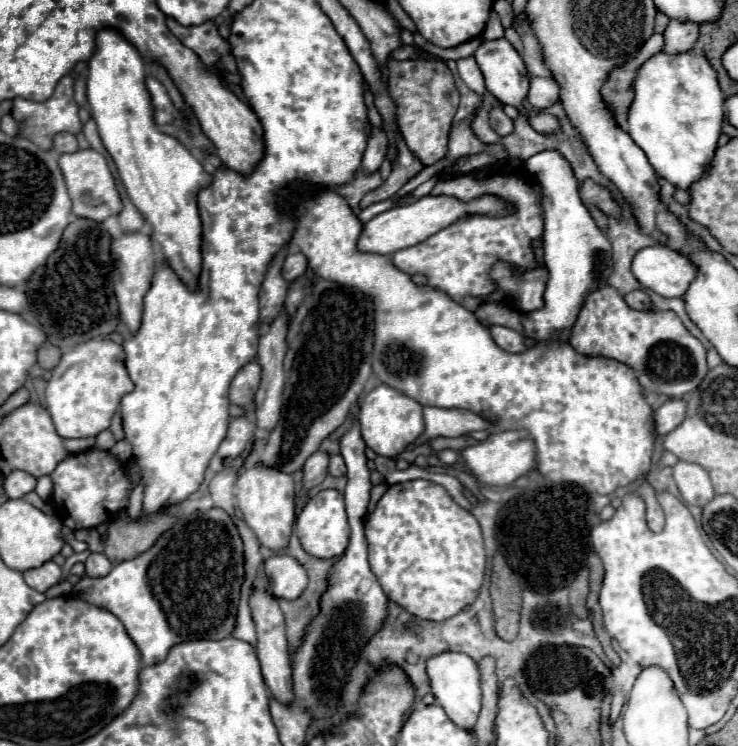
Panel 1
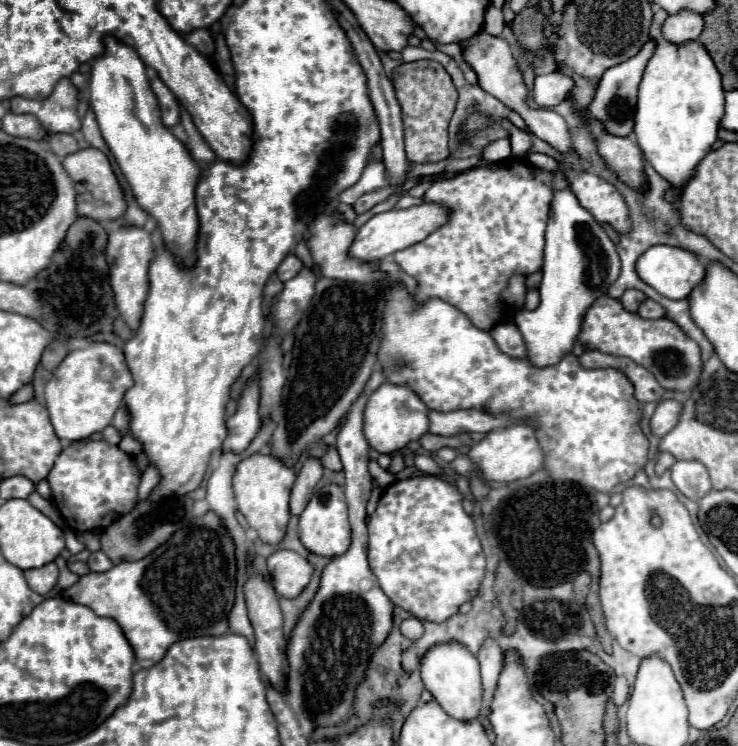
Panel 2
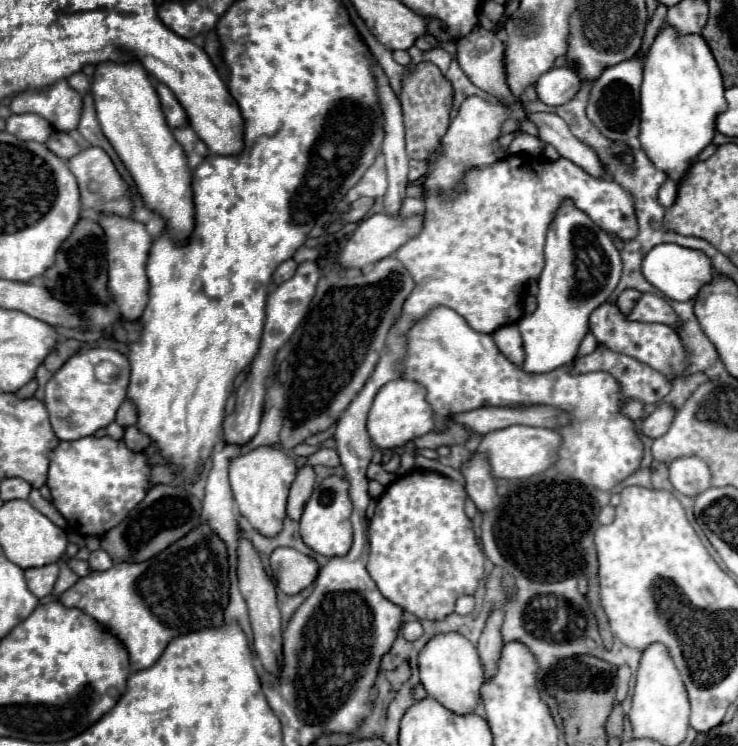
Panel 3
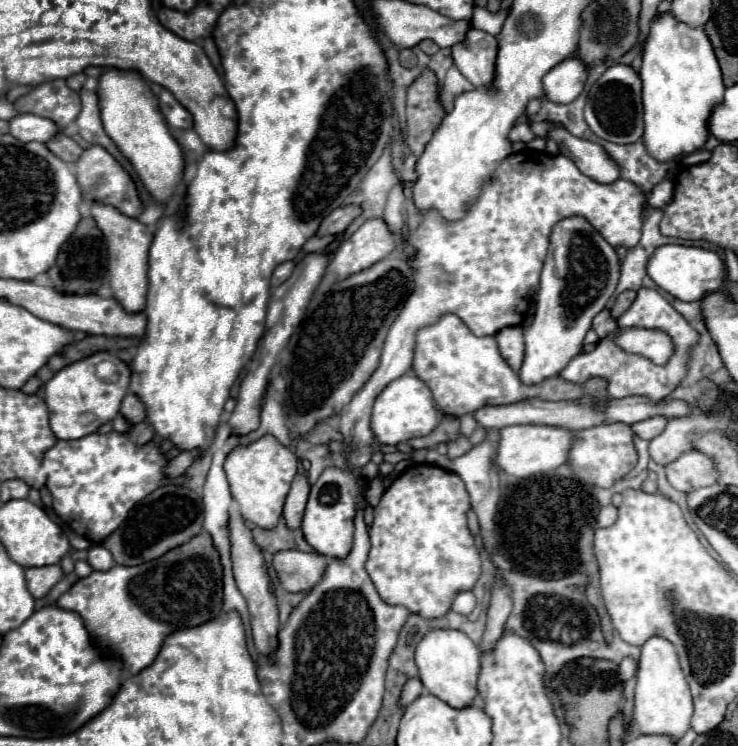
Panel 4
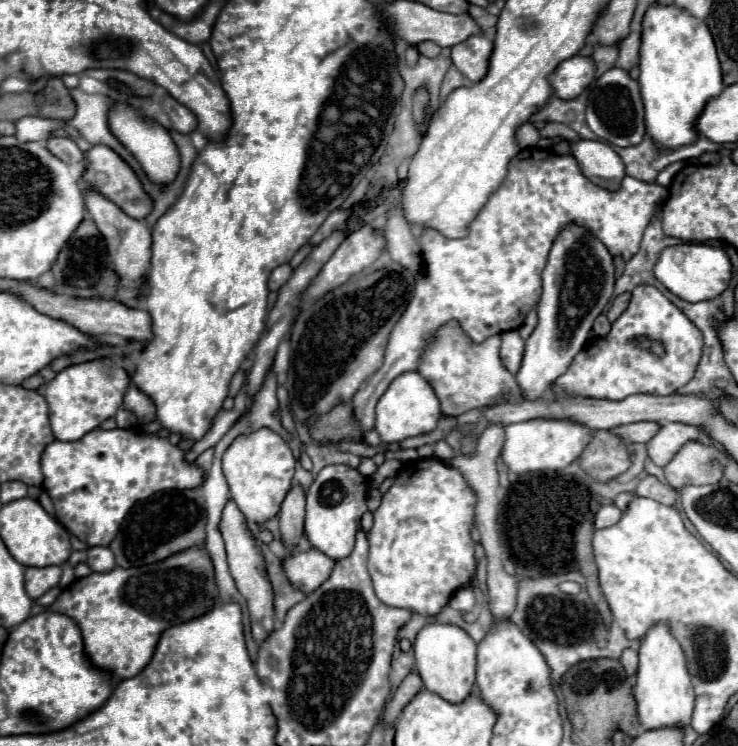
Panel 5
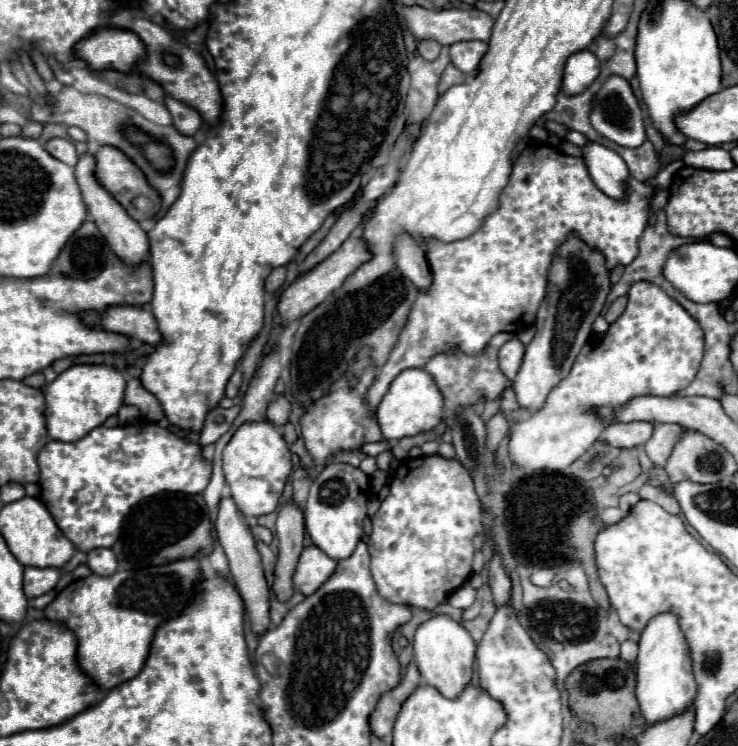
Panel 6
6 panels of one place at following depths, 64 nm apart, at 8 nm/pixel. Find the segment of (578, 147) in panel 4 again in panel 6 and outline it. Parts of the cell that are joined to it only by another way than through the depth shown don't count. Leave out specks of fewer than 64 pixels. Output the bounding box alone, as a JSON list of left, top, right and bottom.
[584,142,628,200]

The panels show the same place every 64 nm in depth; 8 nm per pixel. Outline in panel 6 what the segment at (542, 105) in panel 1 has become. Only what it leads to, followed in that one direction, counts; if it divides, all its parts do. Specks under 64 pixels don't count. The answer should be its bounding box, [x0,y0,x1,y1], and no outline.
[562,50,600,94]

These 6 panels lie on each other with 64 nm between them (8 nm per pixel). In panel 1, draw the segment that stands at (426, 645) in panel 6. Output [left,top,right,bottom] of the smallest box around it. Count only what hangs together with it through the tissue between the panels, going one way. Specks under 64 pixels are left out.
[426,652,480,728]

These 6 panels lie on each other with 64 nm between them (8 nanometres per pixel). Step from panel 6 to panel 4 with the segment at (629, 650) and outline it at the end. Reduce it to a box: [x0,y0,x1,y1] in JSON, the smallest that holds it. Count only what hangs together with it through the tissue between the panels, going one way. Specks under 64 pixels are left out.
[620,656,638,682]

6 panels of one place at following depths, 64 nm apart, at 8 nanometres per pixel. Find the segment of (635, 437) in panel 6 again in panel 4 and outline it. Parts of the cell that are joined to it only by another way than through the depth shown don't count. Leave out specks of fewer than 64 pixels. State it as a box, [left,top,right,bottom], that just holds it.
[630,416,668,440]

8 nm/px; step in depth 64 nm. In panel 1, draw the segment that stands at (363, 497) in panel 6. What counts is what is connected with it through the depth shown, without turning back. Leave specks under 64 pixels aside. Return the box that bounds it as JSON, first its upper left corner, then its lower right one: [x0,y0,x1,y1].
[296,490,350,558]

